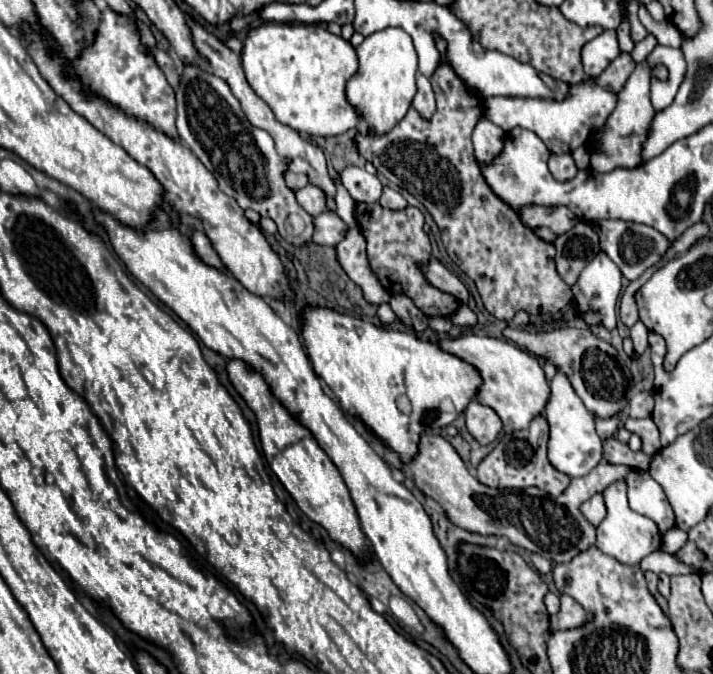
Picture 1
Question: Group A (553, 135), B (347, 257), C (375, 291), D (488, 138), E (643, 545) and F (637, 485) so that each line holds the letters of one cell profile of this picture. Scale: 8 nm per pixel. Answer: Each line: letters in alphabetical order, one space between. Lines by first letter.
A
B C
D
E
F

